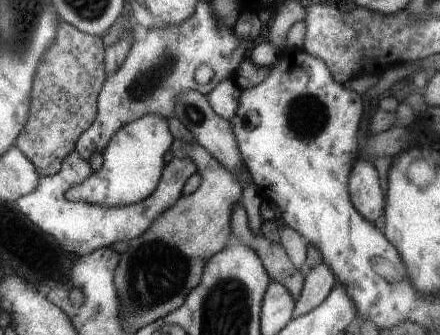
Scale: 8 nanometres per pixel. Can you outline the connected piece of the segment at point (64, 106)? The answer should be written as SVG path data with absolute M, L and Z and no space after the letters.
M64 22L57 43L44 57L35 82L31 119L16 144L37 166L42 177L61 173L66 159L77 149L85 133L95 125L101 94L110 77L107 49L104 38L85 33Z

